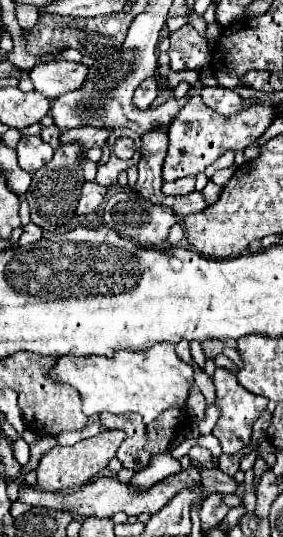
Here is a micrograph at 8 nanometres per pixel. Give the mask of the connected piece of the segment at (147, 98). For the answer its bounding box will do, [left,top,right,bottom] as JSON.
[132,78,158,110]

